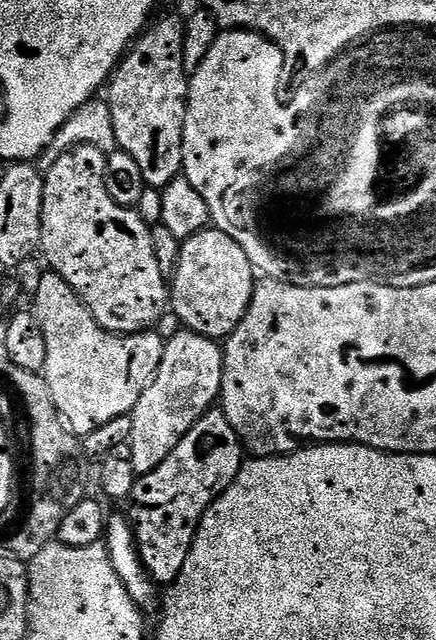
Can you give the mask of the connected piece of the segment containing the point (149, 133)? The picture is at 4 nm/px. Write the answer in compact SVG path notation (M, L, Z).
M165 17L156 21L122 57L107 85L107 104L113 117L111 128L116 148L139 163L139 171L143 171L149 183L171 165L171 159L157 159L155 165L155 159L151 159L151 141L157 139L157 143L161 143L163 155L174 156L173 144L176 141L178 144L185 132L185 110L189 100L189 77L183 63L185 27L182 18Z

